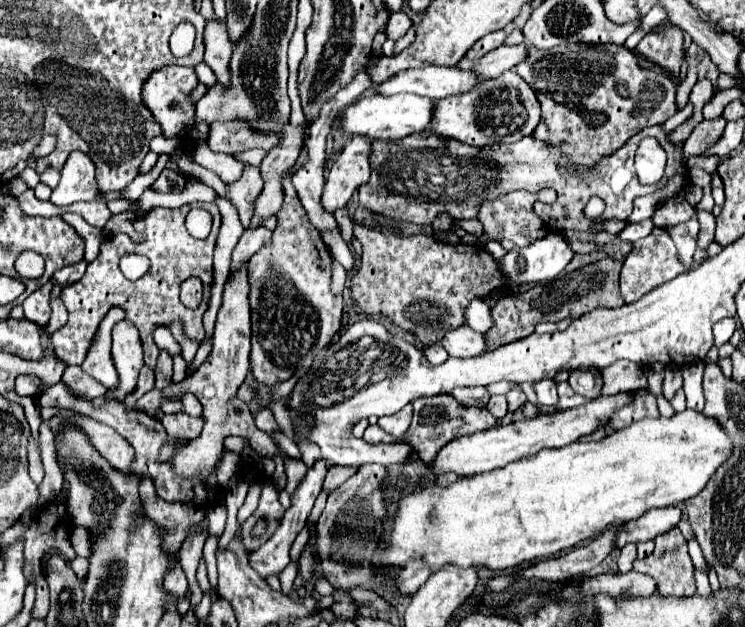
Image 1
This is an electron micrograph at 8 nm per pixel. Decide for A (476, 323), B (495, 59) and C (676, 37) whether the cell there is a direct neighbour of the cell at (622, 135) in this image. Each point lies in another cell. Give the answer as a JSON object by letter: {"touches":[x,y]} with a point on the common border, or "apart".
{"A":"apart","B":{"touches":[523,60]},"C":{"touches":[667,72]}}

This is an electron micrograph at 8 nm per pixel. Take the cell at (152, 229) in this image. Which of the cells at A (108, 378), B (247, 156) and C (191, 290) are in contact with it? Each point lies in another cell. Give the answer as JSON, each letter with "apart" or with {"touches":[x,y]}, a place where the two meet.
{"A":{"touches":[98,327]},"B":"apart","C":{"touches":[202,293]}}

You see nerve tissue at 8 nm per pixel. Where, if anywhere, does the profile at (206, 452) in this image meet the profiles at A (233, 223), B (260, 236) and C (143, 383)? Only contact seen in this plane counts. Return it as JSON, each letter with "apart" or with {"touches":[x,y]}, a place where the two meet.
{"A":{"touches":[219,306]},"B":{"touches":[240,265]},"C":{"touches":[142,396]}}

